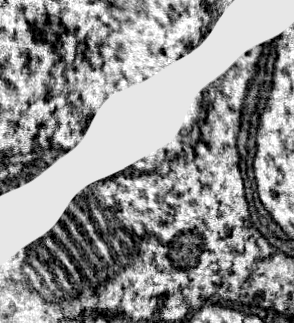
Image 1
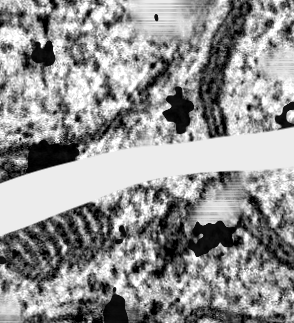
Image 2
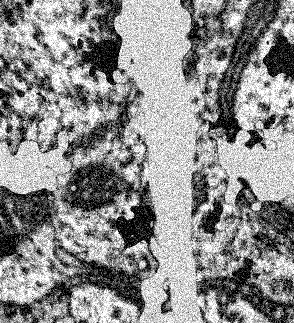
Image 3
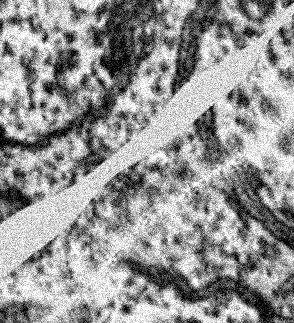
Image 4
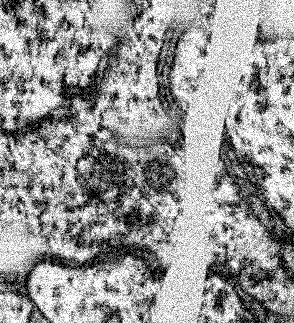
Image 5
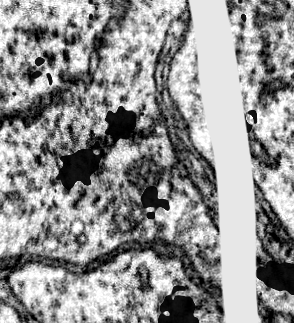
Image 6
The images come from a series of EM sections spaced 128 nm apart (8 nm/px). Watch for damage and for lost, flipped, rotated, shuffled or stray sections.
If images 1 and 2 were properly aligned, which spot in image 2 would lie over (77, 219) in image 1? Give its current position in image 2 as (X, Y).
(76, 227)

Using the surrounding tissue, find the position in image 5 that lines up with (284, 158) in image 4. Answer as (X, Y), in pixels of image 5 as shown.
(278, 154)

